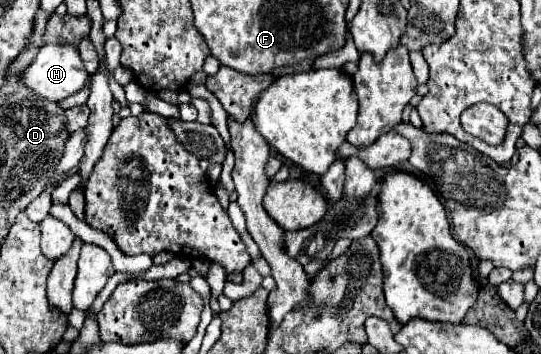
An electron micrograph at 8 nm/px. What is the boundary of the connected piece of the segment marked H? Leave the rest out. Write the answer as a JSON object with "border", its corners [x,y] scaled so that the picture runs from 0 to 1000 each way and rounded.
{"border":[[[98,124],[76,130],[65,169],[35,209],[35,232],[46,249],[68,260],[72,271],[94,288],[109,288],[113,277],[124,277],[146,260],[157,243],[157,226],[161,226],[161,198],[153,186],[146,141],[135,130],[98,130]]]}

